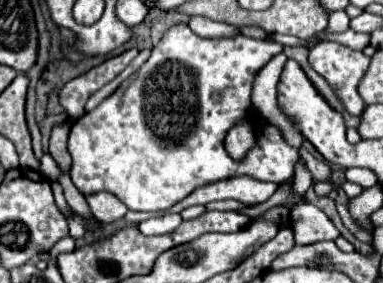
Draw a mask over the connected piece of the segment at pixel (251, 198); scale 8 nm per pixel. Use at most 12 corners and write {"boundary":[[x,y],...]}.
{"boundary":[[252,176],[196,188],[170,212],[236,198],[260,204],[277,188]]}

